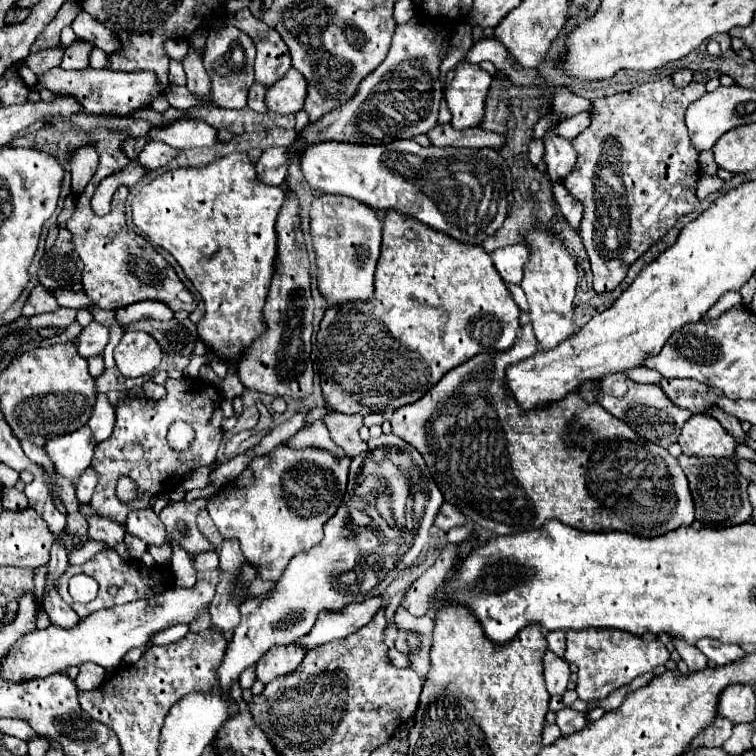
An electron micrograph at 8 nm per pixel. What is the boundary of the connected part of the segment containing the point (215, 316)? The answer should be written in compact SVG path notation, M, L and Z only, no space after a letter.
M230 153L222 159L216 159L214 163L206 165L206 167L200 167L200 169L172 169L156 179L152 179L150 183L146 183L138 193L136 197L132 199L132 221L134 225L152 241L152 245L156 247L162 247L166 249L176 261L178 265L184 269L186 277L192 281L196 293L202 297L204 301L204 317L200 319L198 323L198 337L200 341L208 347L208 351L212 351L214 357L218 357L220 361L238 361L242 359L242 355L250 349L250 345L266 331L266 321L264 321L264 303L266 303L266 295L268 295L268 289L270 289L270 283L272 283L272 277L274 277L274 269L276 269L276 257L278 257L278 237L276 237L276 215L278 215L278 209L282 207L284 203L284 191L280 187L270 187L270 185L264 185L256 179L256 171L254 171L254 163L250 163L248 155L246 153Z

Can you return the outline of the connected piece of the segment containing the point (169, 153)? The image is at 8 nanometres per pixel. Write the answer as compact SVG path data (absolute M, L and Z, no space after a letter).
M146 143L146 147L142 149L142 153L138 155L138 161L146 167L146 169L160 169L164 167L166 163L178 159L180 151L178 149L172 149L164 143Z

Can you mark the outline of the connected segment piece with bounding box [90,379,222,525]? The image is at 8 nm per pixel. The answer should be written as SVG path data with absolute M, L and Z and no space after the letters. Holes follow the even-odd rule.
M168 379L166 383L168 395L162 401L154 401L148 397L126 397L116 407L116 425L104 443L96 445L92 467L98 473L98 487L94 489L94 495L90 499L92 507L112 521L118 521L124 525L126 517L134 509L146 509L150 505L150 497L162 493L168 485L178 483L188 471L198 469L202 465L212 465L216 461L218 447L222 443L222 431L216 431L208 425L214 409L218 407L216 401L220 401L220 393L214 385L208 385L202 379ZM172 421L186 421L196 431L196 439L192 447L186 453L162 453L162 437L166 439L166 431ZM120 475L128 475L136 487L138 487L138 499L132 503L120 503L116 499L116 493L112 489L112 483L118 481Z

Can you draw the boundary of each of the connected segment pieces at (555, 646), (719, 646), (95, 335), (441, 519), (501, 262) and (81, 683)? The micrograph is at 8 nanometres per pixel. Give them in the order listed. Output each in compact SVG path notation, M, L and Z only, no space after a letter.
M564 631L546 633L546 641L548 641L548 649L550 649L552 653L556 653L558 657L564 655L564 651L566 651L566 633L564 633Z
M708 637L700 639L696 647L708 657L712 665L728 665L740 657L744 657L744 651L738 645L724 645L722 641L708 641Z
M92 321L80 333L78 353L84 359L88 359L92 355L100 355L104 351L104 347L108 345L108 339L110 339L110 327L108 325L100 325L98 321Z
M444 503L440 507L440 513L438 513L436 521L434 521L434 525L440 527L442 531L448 531L452 527L462 527L464 523L466 523L466 517L454 505L450 505L450 503Z
M510 245L496 249L492 253L492 261L500 277L506 283L516 283L516 285L522 281L524 265L528 263L528 259L530 259L530 249L526 245Z
M84 663L78 669L80 669L80 673L76 677L76 687L80 691L92 691L104 681L104 669L96 663Z

